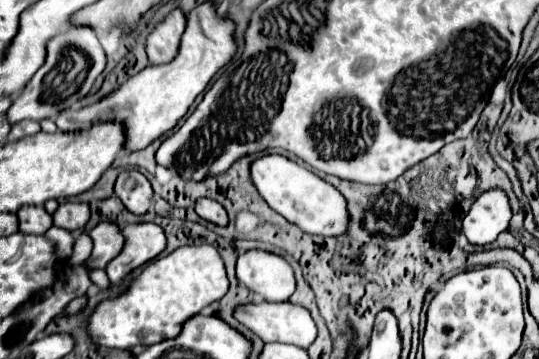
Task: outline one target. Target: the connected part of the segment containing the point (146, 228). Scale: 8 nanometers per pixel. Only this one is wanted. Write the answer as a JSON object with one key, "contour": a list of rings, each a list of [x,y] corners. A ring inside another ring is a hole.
{"contour":[[[156,223],[126,225],[124,237],[128,239],[124,251],[106,267],[112,283],[122,283],[130,271],[144,265],[146,261],[152,261],[166,249],[164,229]]]}

